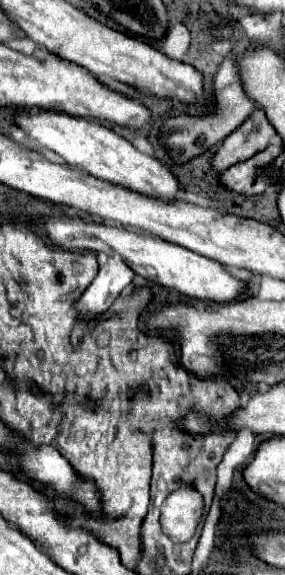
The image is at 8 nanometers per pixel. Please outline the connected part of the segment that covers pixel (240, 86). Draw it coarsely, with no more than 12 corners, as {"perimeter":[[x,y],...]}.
{"perimeter":[[240,53],[214,77],[208,117],[172,117],[166,143],[180,163],[224,141],[256,109],[244,93]]}

